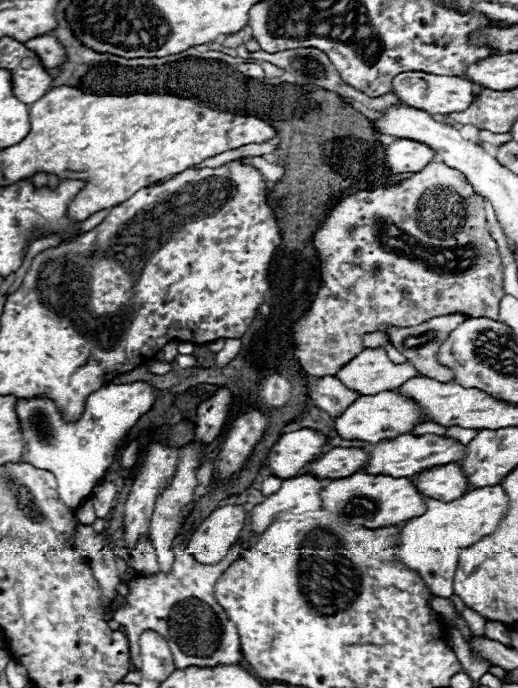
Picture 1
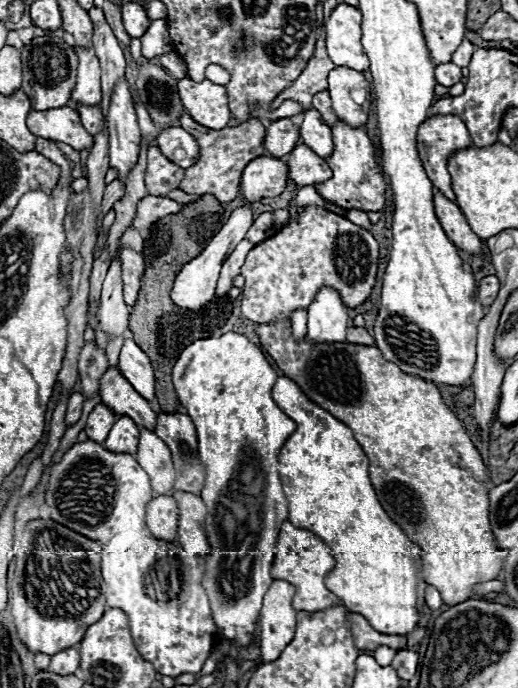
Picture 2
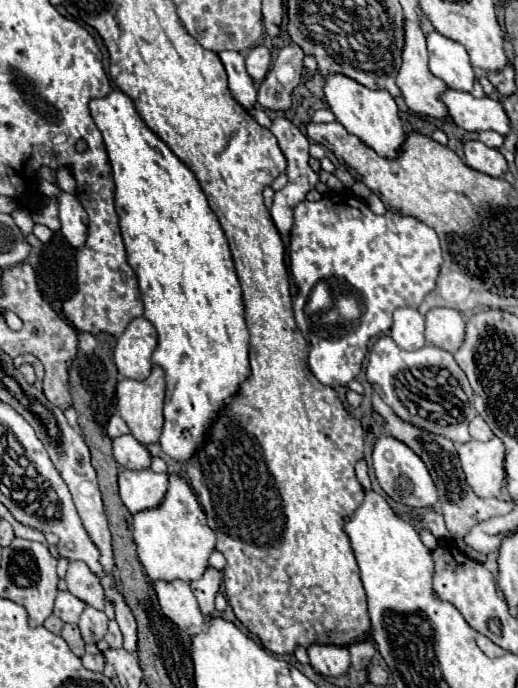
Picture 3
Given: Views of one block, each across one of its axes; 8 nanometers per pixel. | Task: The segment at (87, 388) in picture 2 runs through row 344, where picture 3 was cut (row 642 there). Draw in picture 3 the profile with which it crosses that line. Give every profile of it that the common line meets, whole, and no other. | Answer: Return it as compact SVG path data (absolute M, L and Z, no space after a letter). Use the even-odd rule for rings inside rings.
M86 606L86 610L84 610L82 616L80 616L78 628L80 628L80 634L82 634L84 644L96 644L96 642L102 640L104 634L106 634L108 618L106 618L104 612Z

